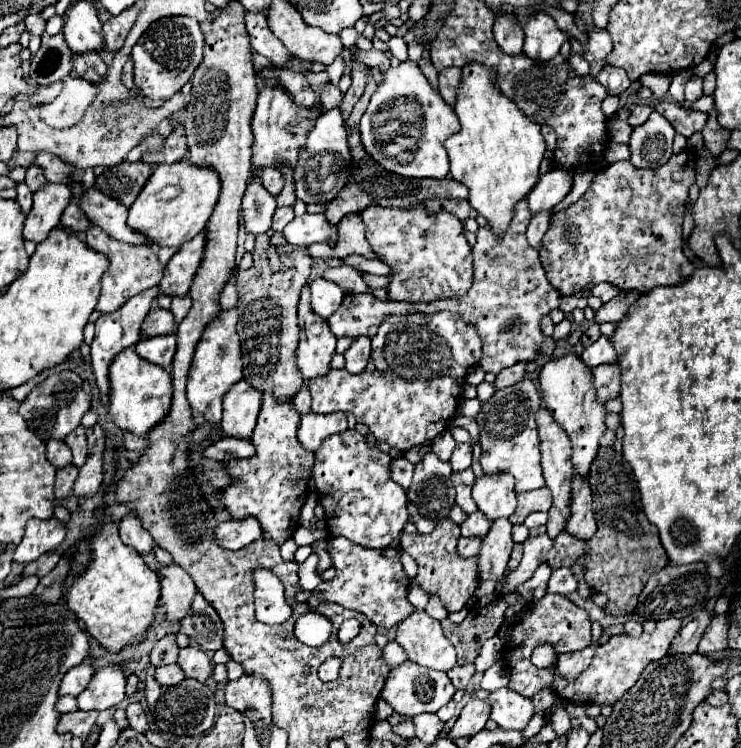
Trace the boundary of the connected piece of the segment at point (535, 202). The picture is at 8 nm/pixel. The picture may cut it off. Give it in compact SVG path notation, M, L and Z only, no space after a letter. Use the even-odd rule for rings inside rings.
M555 168L549 174L541 176L533 192L529 194L529 208L531 214L541 210L551 210L555 204L559 204L573 186L573 174L563 168Z

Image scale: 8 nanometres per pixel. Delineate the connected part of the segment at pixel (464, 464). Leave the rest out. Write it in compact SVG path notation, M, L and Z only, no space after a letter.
M457 444L453 456L451 456L451 466L455 472L467 470L471 466L471 456L473 456L473 448L471 444Z

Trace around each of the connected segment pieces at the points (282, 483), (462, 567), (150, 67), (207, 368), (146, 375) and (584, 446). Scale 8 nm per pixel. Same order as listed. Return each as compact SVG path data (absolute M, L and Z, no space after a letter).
M263 393L261 414L251 434L251 444L257 452L249 460L237 456L223 460L223 464L229 466L229 476L233 480L219 496L221 508L225 508L233 520L249 516L257 518L265 536L277 544L283 544L295 532L293 528L297 526L301 508L307 500L307 480L313 466L313 454L297 442L299 414L291 403L278 402L272 393Z
M451 520L439 522L431 534L401 534L401 550L411 554L419 564L415 582L427 594L437 594L449 612L459 612L473 596L479 584L475 558L461 558L455 548L457 540L459 540L459 528Z
M169 16L153 22L133 46L131 58L135 62L135 86L151 100L167 100L179 92L203 58L203 32L195 18Z
M237 308L219 310L219 314L205 326L203 336L197 344L189 378L187 378L187 400L193 410L197 410L207 422L221 422L221 404L225 392L243 378L243 360L241 360L241 342L235 332L239 320Z
M135 348L123 350L109 370L111 380L111 394L109 394L109 414L113 422L127 432L133 432L135 436L147 436L157 424L161 424L169 410L171 410L171 374L151 362L145 362L141 356L137 356Z
M567 354L559 360L547 362L541 370L541 394L543 394L543 406L551 412L551 416L567 430L571 444L573 444L573 472L577 476L587 478L589 466L599 450L599 438L605 432L605 410L603 404L595 400L595 386L593 386L593 370L585 366L579 356Z

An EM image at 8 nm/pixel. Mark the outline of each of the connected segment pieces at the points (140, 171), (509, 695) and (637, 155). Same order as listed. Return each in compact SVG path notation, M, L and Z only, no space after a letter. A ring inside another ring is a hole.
M121 162L119 166L107 168L97 178L95 186L103 194L123 202L125 206L131 206L131 202L139 196L141 188L147 184L153 170L155 166L149 166L145 162Z
M499 688L487 698L491 702L491 718L503 730L525 730L535 714L531 698L525 698L511 688Z
M657 112L645 124L633 128L631 134L631 162L637 168L659 168L673 154L673 126Z

